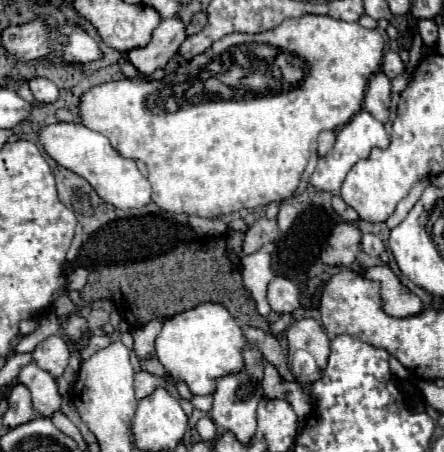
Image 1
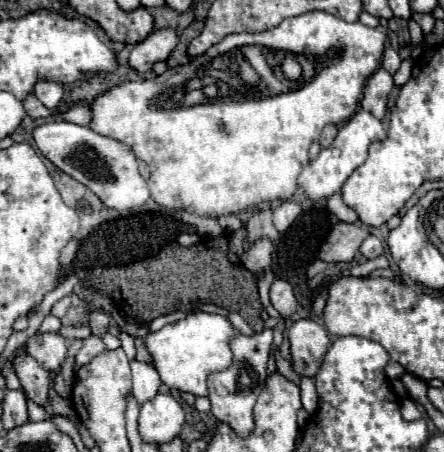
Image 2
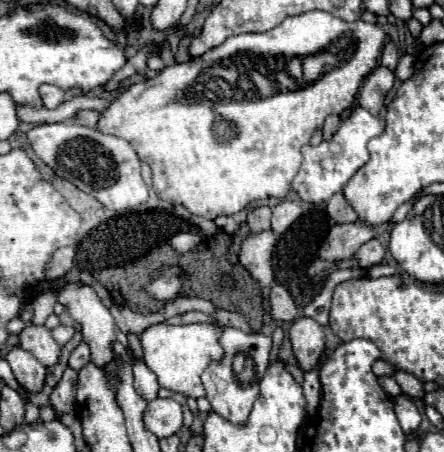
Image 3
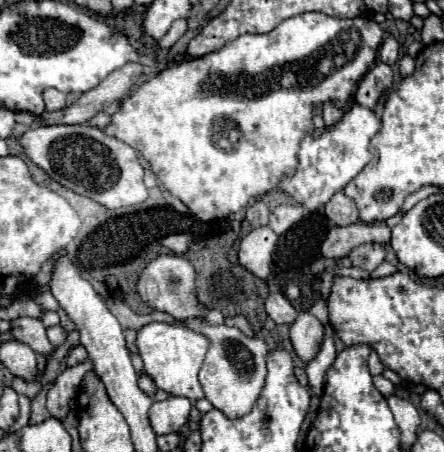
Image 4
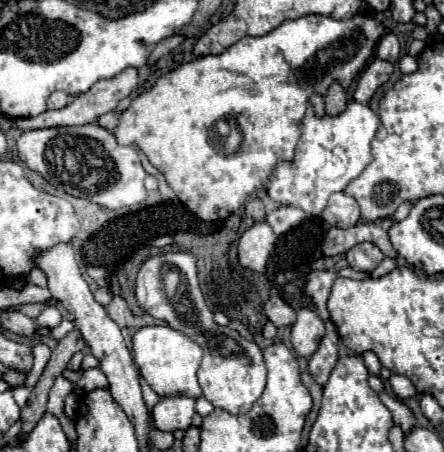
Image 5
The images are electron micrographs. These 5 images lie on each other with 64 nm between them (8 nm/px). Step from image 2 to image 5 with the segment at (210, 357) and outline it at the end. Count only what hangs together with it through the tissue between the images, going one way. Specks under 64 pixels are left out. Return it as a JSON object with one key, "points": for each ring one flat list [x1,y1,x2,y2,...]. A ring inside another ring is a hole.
{"points":[[148,326,148,328,140,328,132,336,132,354,134,354,134,364,140,370,140,376,160,398,166,398,166,396,200,398,202,396,202,390,196,382,196,370,202,360,202,350,194,340,186,338,184,334,168,326]]}

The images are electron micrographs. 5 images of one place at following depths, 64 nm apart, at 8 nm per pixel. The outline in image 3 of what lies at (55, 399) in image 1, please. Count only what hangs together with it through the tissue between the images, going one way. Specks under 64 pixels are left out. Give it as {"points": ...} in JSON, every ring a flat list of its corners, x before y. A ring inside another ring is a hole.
{"points":[[12,346,4,358,10,364,14,378,20,382,20,386,24,386,30,392,42,390,48,370,36,360,36,356,32,356,32,352,28,352,20,346]]}

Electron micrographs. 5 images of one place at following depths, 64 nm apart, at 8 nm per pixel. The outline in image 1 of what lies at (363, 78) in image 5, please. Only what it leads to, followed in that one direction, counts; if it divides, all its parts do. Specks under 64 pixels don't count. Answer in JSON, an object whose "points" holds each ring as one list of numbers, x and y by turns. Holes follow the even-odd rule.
{"points":[[378,72,368,82,364,108,380,122,386,122,390,116,390,78,384,76,384,72]]}

